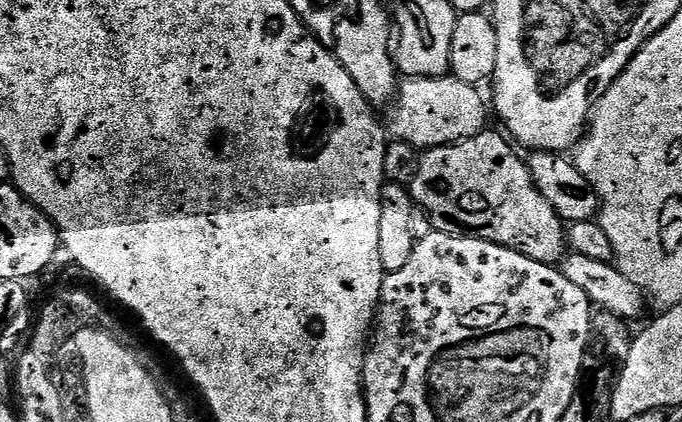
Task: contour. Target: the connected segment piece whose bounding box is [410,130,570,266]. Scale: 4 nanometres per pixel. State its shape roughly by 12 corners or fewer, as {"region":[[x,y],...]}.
{"region":[[485,130],[427,149],[412,198],[435,231],[559,265],[565,221]]}

